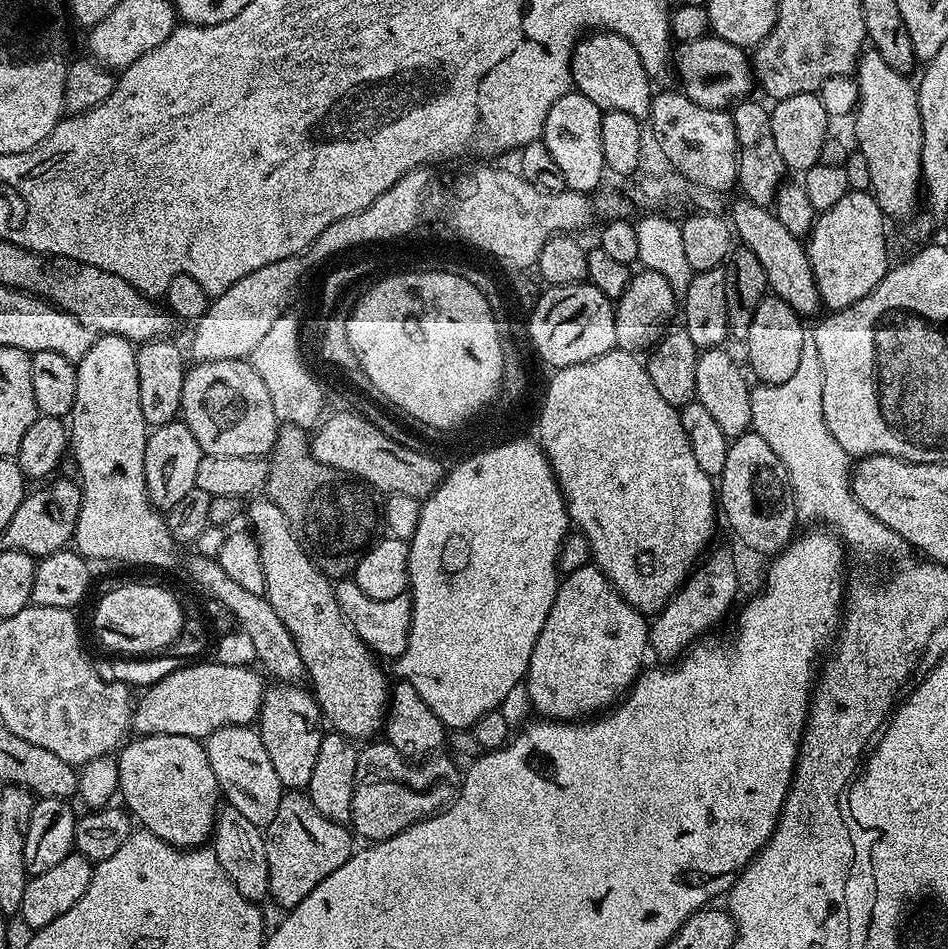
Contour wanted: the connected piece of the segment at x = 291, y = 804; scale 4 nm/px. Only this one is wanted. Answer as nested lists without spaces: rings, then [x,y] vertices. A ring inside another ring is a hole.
[[[285,791],[282,802],[278,802],[274,822],[270,822],[264,832],[266,862],[270,866],[268,896],[276,899],[284,910],[298,906],[318,882],[330,878],[342,862],[350,859],[354,851],[352,838],[353,833],[345,825],[326,818],[303,791]]]

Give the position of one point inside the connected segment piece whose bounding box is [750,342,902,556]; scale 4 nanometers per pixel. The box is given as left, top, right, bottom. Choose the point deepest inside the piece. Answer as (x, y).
(789, 415)

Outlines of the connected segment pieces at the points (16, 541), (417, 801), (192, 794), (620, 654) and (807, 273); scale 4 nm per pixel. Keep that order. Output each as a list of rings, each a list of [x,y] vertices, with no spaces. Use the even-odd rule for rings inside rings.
[[[75,479],[55,480],[48,482],[53,482],[53,484],[45,483],[40,486],[45,486],[45,488],[40,488],[37,492],[29,491],[24,501],[18,506],[18,510],[14,510],[14,518],[10,518],[10,526],[6,526],[6,530],[2,533],[2,540],[5,540],[3,543],[7,547],[28,552],[37,558],[49,556],[69,547],[70,541],[76,534],[78,510],[80,509],[80,486]]]
[[[437,755],[435,759],[428,758],[420,763],[409,762],[402,770],[424,772],[425,766],[435,766],[436,776],[428,778],[430,784],[434,784],[434,794],[432,796],[420,796],[418,788],[410,784],[406,778],[398,778],[392,774],[392,782],[376,782],[373,785],[359,783],[356,787],[354,798],[351,800],[351,829],[359,836],[366,838],[365,841],[375,842],[389,840],[409,826],[424,820],[428,815],[433,815],[445,807],[453,799],[454,785],[457,783],[458,776],[456,768],[447,760],[446,757]],[[446,774],[446,778],[444,778]]]
[[[178,734],[137,735],[135,739],[129,739],[115,757],[120,783],[118,796],[124,799],[123,807],[135,817],[143,831],[152,832],[168,844],[176,848],[201,847],[213,835],[218,805],[222,800],[220,783],[214,778],[214,770],[210,770],[203,743],[197,737]]]
[[[589,562],[582,570],[567,573],[556,589],[554,606],[546,614],[546,626],[534,642],[530,666],[526,677],[528,700],[537,708],[541,717],[565,722],[580,722],[593,714],[611,709],[631,688],[642,671],[640,659],[649,651],[650,624],[645,613],[639,612],[618,594],[618,590],[604,577],[604,572]]]
[[[740,198],[736,205],[731,205],[730,227],[738,237],[739,243],[749,248],[762,262],[762,270],[766,270],[768,287],[771,295],[782,298],[786,306],[790,306],[801,318],[809,318],[816,311],[821,311],[818,286],[814,282],[812,267],[808,261],[807,247],[801,237],[790,234],[782,222],[778,222],[776,213],[750,202],[747,198]]]

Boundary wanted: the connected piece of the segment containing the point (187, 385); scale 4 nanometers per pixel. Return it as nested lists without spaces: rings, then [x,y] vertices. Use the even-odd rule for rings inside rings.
[[[247,359],[193,363],[184,373],[180,411],[206,456],[267,457],[276,445],[278,421],[270,393]]]

